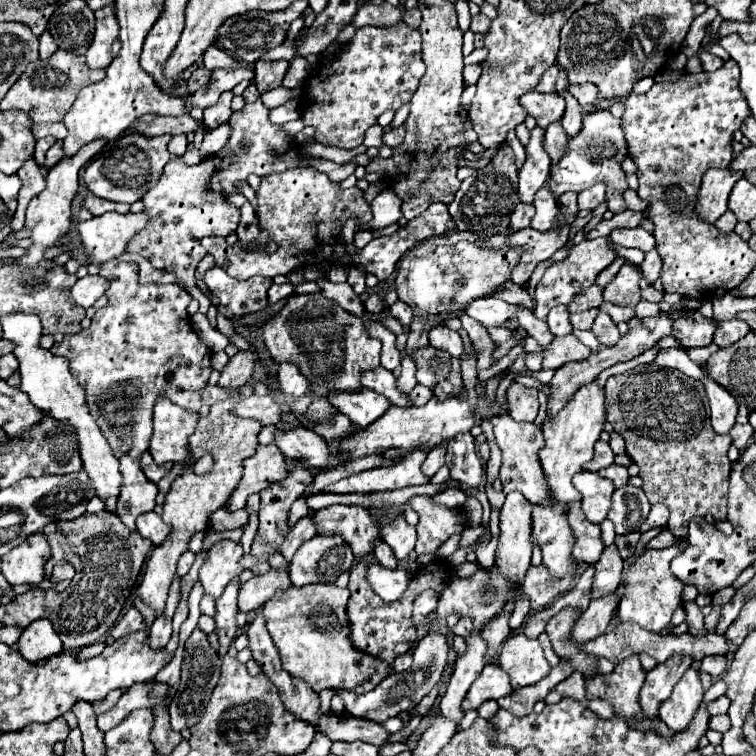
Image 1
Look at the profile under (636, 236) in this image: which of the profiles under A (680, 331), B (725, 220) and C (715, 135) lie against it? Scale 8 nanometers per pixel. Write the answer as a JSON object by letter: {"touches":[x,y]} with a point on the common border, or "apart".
{"A":"apart","B":"apart","C":{"touches":[654,240]}}

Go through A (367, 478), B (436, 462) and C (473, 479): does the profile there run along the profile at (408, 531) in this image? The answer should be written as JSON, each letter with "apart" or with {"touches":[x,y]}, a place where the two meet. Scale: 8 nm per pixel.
{"A":"apart","B":"apart","C":"apart"}

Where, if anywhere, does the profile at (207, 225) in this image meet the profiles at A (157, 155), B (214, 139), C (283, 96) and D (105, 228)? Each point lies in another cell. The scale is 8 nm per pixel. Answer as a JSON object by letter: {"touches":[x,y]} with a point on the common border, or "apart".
{"A":{"touches":[157,180]},"B":{"touches":[229,136]},"C":{"touches":[264,104]},"D":{"touches":[139,231]}}

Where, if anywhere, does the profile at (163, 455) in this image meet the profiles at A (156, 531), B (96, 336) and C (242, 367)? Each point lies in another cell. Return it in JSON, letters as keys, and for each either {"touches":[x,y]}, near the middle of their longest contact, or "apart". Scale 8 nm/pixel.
{"A":"apart","B":{"touches":[152,418]},"C":"apart"}

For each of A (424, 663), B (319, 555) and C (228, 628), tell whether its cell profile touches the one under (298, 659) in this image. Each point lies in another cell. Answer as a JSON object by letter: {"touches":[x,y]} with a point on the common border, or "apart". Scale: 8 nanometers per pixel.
{"A":{"touches":[366,691]},"B":{"touches":[313,583]},"C":"apart"}

